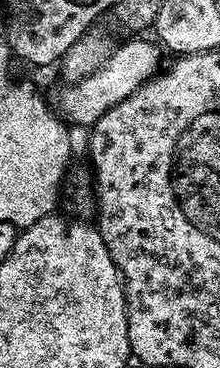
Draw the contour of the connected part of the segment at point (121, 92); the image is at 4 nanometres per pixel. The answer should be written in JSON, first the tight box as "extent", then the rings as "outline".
{"extent":[48,40,163,126],"outline":[[[128,40],[132,41],[124,42],[119,49],[117,46],[103,65],[89,73],[87,77],[67,80],[62,83],[66,85],[58,85],[48,93],[49,104],[63,121],[70,125],[94,126],[100,119],[100,115],[104,115],[104,111],[116,107],[116,103],[124,103],[128,95],[132,95],[145,81],[149,81],[159,72],[163,64],[163,50],[153,40],[150,40],[151,42]]]}

